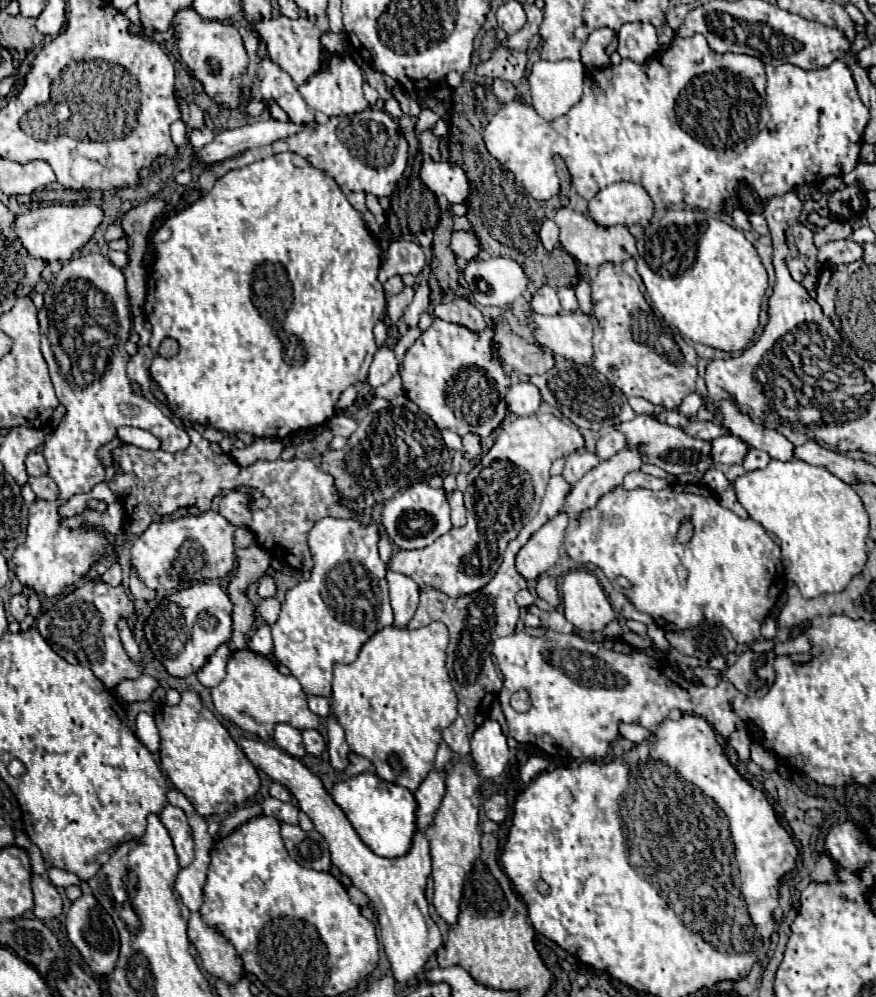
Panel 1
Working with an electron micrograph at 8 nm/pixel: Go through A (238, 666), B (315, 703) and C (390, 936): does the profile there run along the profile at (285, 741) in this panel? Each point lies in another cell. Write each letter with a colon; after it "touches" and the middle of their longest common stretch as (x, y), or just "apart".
A: touches (285, 723)
B: apart
C: touches (284, 751)

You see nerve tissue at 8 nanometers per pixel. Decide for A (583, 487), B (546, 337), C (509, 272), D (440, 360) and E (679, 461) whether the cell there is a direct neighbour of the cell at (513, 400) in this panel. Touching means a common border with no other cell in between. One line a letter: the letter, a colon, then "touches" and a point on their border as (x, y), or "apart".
A: apart
B: apart
C: apart
D: touches (505, 398)
E: apart

